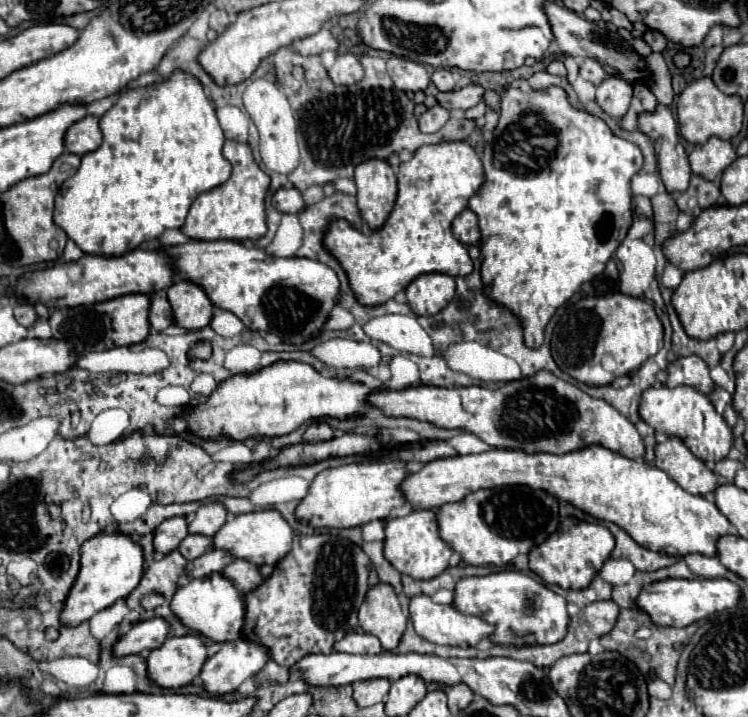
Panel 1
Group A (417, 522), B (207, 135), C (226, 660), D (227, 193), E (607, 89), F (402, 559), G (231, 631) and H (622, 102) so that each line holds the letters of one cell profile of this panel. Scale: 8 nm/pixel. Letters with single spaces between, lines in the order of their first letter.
A F
B
C
D
E H
G

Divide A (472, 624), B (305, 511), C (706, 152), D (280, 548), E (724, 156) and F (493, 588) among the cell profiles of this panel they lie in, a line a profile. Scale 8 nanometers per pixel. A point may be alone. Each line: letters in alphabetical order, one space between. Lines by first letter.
A
B
C E
D
F

